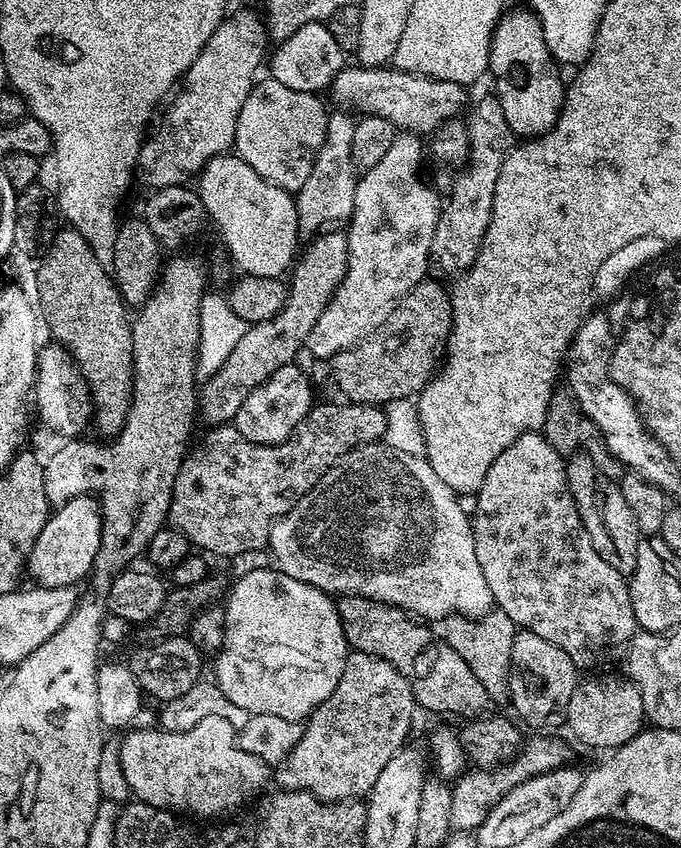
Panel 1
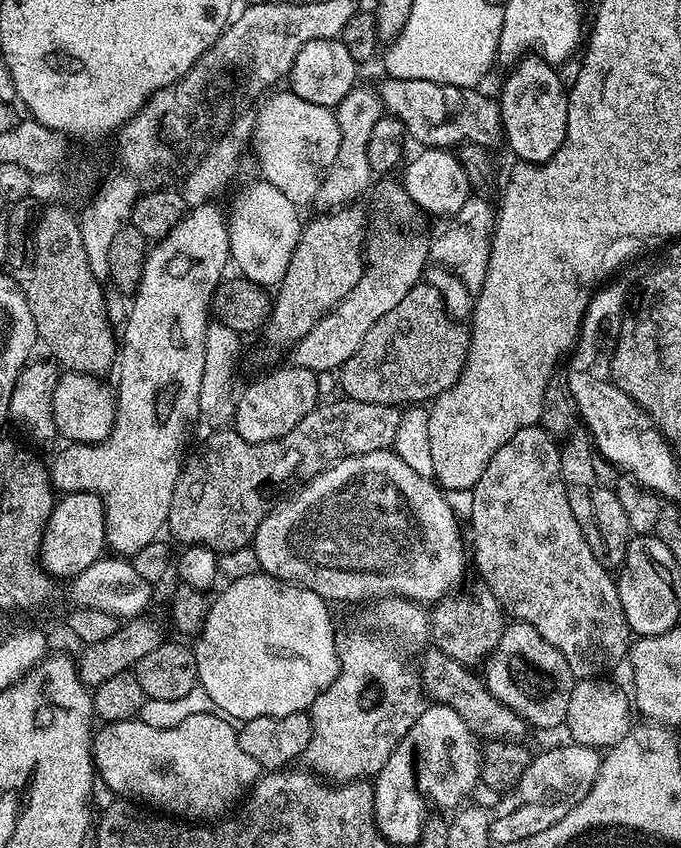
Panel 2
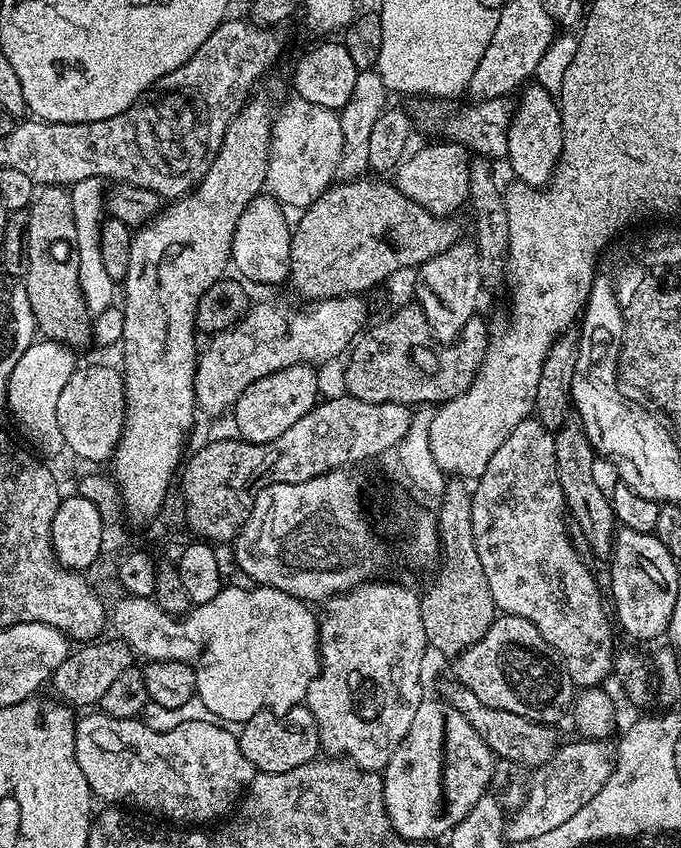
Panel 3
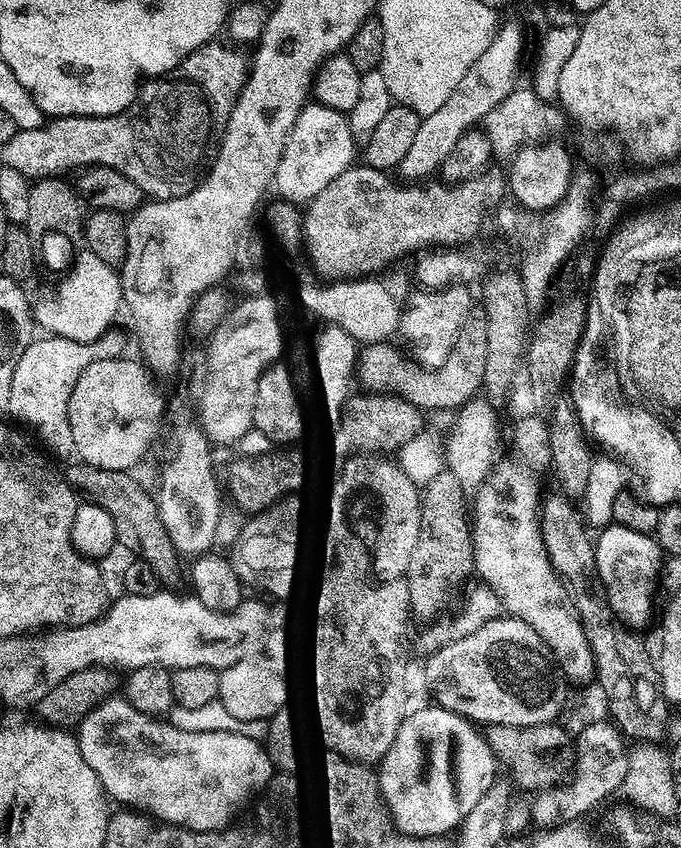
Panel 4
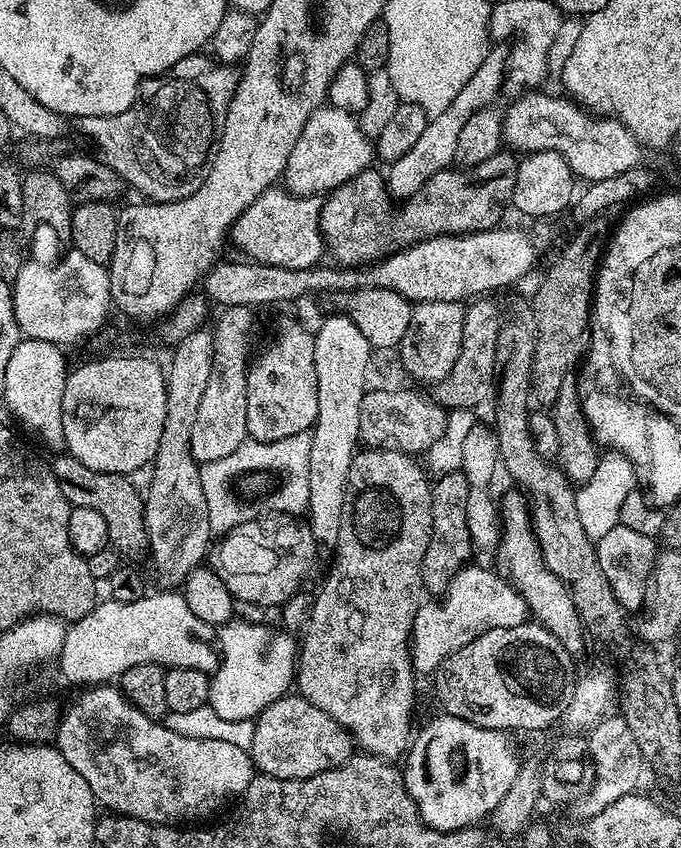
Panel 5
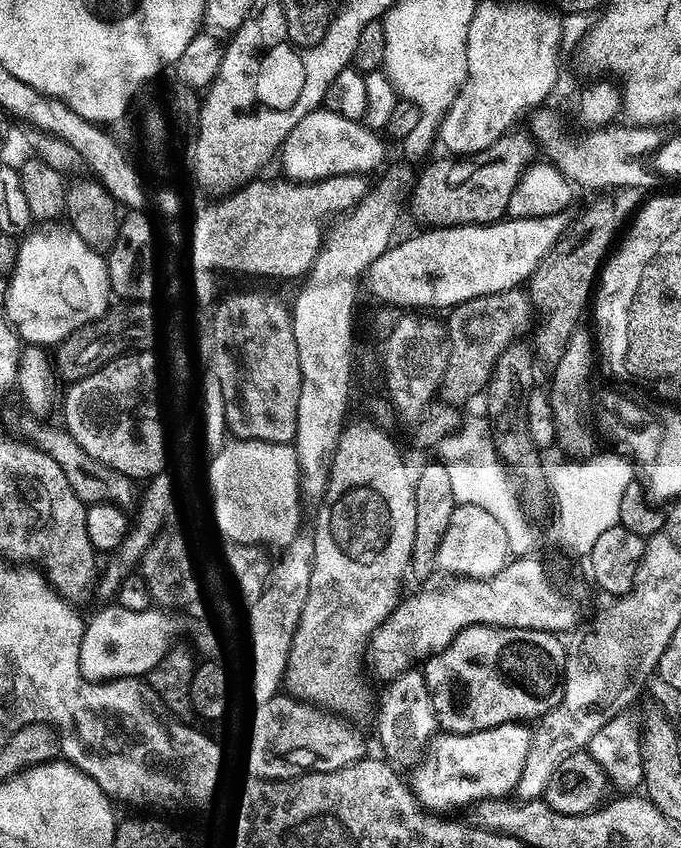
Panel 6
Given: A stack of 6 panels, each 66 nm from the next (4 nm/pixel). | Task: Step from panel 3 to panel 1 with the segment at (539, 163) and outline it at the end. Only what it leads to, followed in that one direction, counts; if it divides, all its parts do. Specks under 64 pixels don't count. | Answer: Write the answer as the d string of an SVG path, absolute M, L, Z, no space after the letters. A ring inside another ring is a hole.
M505 11L496 23L488 72L496 79L494 92L513 137L543 138L556 127L564 109L566 80L560 77L561 65L553 60L546 46L540 20L531 11L521 11Z

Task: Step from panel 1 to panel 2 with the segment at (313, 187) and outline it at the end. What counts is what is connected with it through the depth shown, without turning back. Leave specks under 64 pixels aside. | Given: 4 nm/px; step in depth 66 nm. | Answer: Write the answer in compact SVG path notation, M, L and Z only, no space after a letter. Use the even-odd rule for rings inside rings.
M363 84L352 88L342 102L336 105L334 111L339 130L338 155L327 168L322 186L318 188L318 194L313 200L313 205L318 206L320 208L318 210L322 212L355 203L367 190L370 176L374 174L374 170L369 166L370 134L373 133L374 126L379 124L384 114L379 93L375 89L370 90L364 87Z

